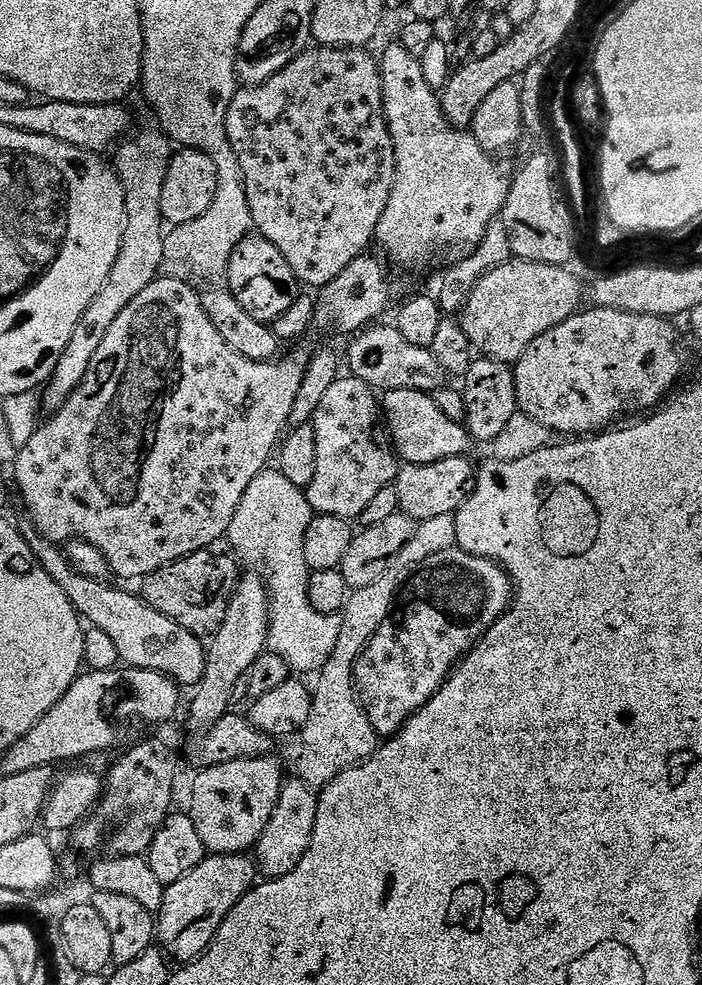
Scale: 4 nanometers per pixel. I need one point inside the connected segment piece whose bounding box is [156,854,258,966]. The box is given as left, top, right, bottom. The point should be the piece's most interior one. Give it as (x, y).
(193, 910)

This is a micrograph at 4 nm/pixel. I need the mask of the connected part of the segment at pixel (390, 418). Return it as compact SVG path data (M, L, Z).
M394 390L383 393L382 416L393 449L404 464L423 464L447 456L462 456L469 451L468 429L463 423L446 418L446 414L438 410L435 399L427 392Z

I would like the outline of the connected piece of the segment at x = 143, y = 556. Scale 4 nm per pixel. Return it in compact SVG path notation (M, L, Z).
M157 278L150 286L146 286L146 290L142 290L142 294L138 294L138 298L134 298L130 302L130 306L126 306L126 310L122 310L122 314L118 314L118 318L114 318L114 326L110 326L110 330L106 334L106 338L102 338L102 346L98 346L98 350L94 354L94 358L90 362L90 370L86 370L86 378L82 378L82 382L74 390L74 394L70 394L70 398L59 410L51 413L50 418L45 419L41 423L40 429L34 434L34 438L30 438L30 442L26 442L26 446L19 449L16 455L16 476L14 472L14 484L20 487L20 496L24 499L24 508L28 511L31 527L37 532L42 533L53 544L65 545L69 540L75 538L85 540L90 546L96 546L106 558L106 562L112 568L112 576L118 578L121 576L124 580L136 580L157 572L160 568L172 564L176 560L186 558L195 552L203 552L211 549L212 544L216 544L225 539L228 535L228 527L234 518L234 514L238 510L238 506L242 502L242 498L246 494L246 490L250 486L250 482L254 482L254 478L259 472L265 471L269 467L268 459L273 459L274 453L277 451L278 445L285 435L286 429L289 427L288 419L294 410L294 402L298 398L298 386L302 386L302 378L304 377L304 369L306 367L305 357L288 356L277 359L275 362L266 360L251 360L250 358L242 358L242 354L238 354L234 350L230 350L230 346L226 346L226 342L222 342L222 334L218 334L218 330L214 330L214 322L210 322L210 318L204 309L204 301L201 293L195 292L191 288L191 283L185 282L180 278Z

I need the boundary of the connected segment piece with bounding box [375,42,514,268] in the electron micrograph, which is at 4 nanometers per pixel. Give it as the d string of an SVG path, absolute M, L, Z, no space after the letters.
M393 42L385 50L384 57L379 57L378 63L384 91L384 113L392 139L396 141L396 177L390 202L386 202L386 210L378 222L375 243L380 244L385 252L383 255L400 268L424 266L437 254L452 256L453 261L461 260L478 247L492 220L504 211L513 169L499 164L493 153L482 150L471 131L456 129L449 123L439 95L428 85L426 78L422 78L420 60L414 58L414 54L410 54L403 44Z

